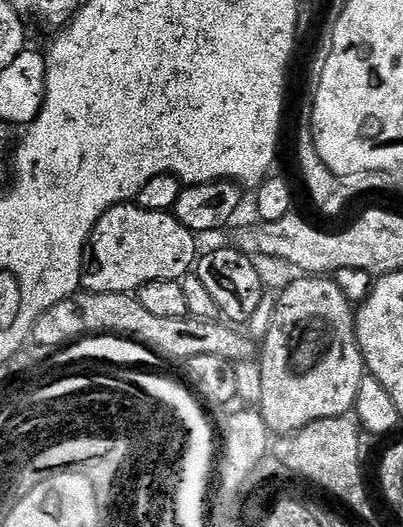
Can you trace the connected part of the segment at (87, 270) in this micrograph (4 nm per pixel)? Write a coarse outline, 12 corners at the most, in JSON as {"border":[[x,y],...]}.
{"border":[[110,208],[88,238],[80,284],[135,295],[181,281],[197,235],[175,213]]}

